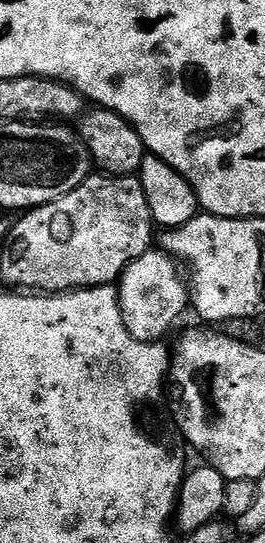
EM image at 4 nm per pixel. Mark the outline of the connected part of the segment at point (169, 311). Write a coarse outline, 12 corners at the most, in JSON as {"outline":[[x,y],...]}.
{"outline":[[158,248],[118,279],[124,327],[159,342],[190,306],[175,258]]}

